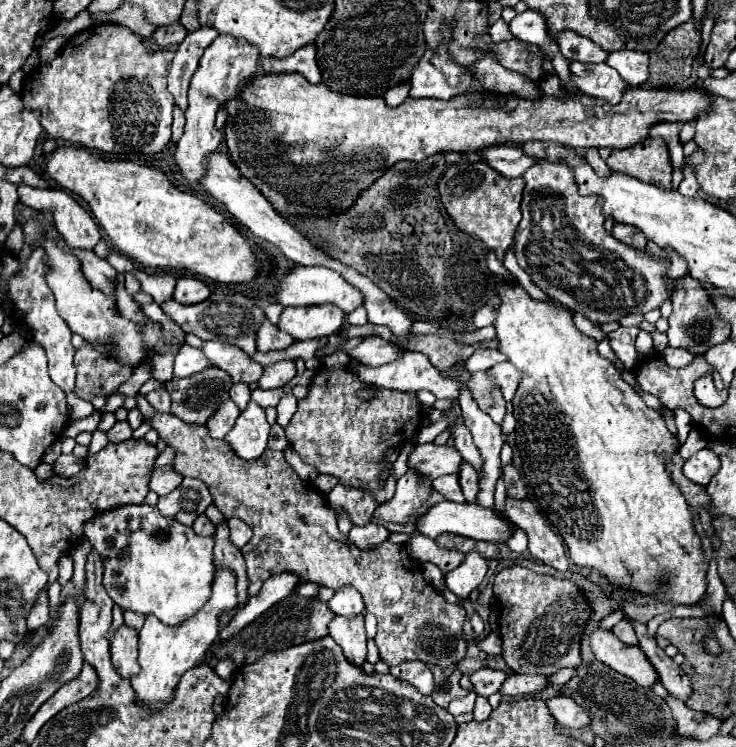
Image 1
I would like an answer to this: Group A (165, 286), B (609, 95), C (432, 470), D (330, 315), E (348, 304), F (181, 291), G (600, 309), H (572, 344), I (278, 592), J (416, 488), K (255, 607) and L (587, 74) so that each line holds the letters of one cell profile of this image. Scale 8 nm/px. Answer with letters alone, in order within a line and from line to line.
A
B L
C
D
E
F
G
H
I K
J

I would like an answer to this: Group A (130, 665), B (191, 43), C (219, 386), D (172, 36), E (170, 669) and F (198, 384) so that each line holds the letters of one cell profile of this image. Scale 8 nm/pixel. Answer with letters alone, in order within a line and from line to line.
A
B
C F
D
E

